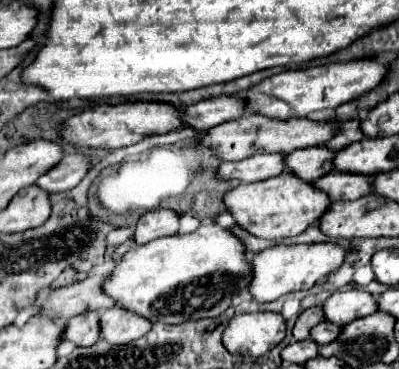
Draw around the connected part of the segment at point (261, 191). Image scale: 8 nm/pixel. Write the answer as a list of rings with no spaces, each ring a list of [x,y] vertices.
[[[282,171],[280,175],[258,183],[238,185],[236,189],[226,193],[224,203],[234,215],[236,223],[242,225],[248,233],[262,239],[282,239],[300,235],[308,227],[318,223],[330,207],[330,197],[324,191],[316,189],[312,183],[296,177],[292,171]]]

